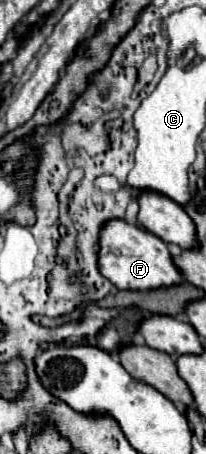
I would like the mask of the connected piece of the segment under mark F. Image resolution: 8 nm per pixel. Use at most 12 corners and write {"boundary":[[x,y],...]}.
{"boundary":[[119,218],[97,268],[119,290],[181,282],[165,242]]}

